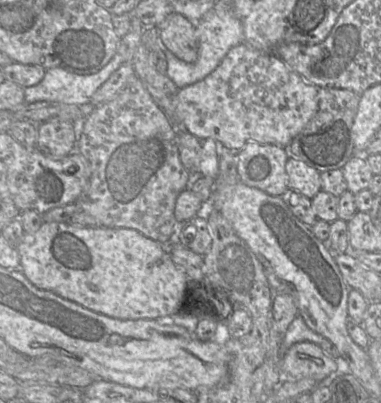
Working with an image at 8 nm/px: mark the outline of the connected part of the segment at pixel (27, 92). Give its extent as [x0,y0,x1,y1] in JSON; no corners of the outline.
[24,54,123,103]

